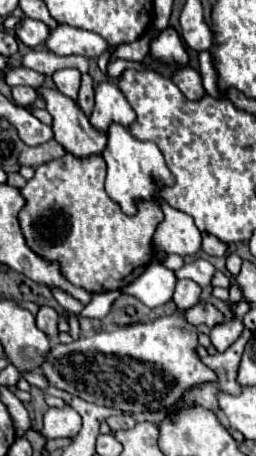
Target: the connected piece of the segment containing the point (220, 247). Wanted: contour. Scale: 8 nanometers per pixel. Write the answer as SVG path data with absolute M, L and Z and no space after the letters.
M204 236L204 240L202 240L202 250L206 252L206 254L210 254L210 256L226 256L228 254L228 244L226 242L222 242L222 240L218 240L216 236Z

